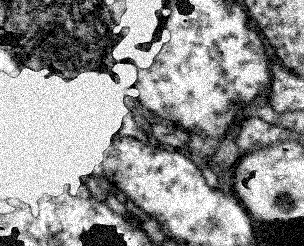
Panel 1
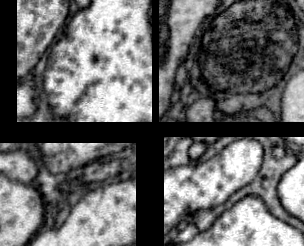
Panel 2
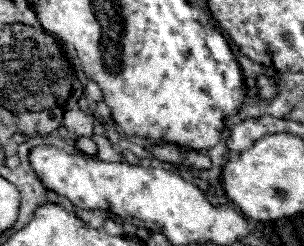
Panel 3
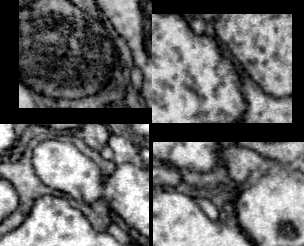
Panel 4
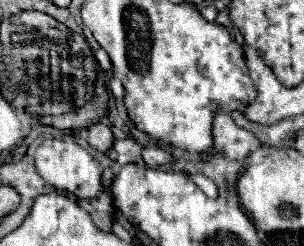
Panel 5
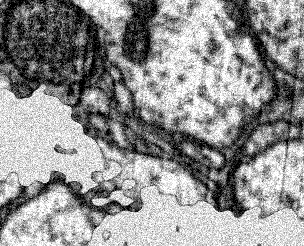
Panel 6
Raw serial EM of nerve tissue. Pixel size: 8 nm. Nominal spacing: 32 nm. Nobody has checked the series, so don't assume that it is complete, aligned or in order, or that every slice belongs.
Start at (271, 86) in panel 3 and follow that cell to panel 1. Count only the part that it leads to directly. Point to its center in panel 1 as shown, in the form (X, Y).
(291, 94)

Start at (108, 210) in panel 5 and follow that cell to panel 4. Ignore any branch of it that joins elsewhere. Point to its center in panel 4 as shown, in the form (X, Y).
(98, 214)

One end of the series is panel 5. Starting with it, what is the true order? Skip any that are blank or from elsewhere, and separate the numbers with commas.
5, 4, 1, 2, 3, 6

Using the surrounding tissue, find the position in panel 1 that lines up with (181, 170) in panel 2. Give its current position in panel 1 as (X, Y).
(123, 142)

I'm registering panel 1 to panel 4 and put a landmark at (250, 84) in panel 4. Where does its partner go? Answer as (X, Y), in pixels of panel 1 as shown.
(274, 59)

